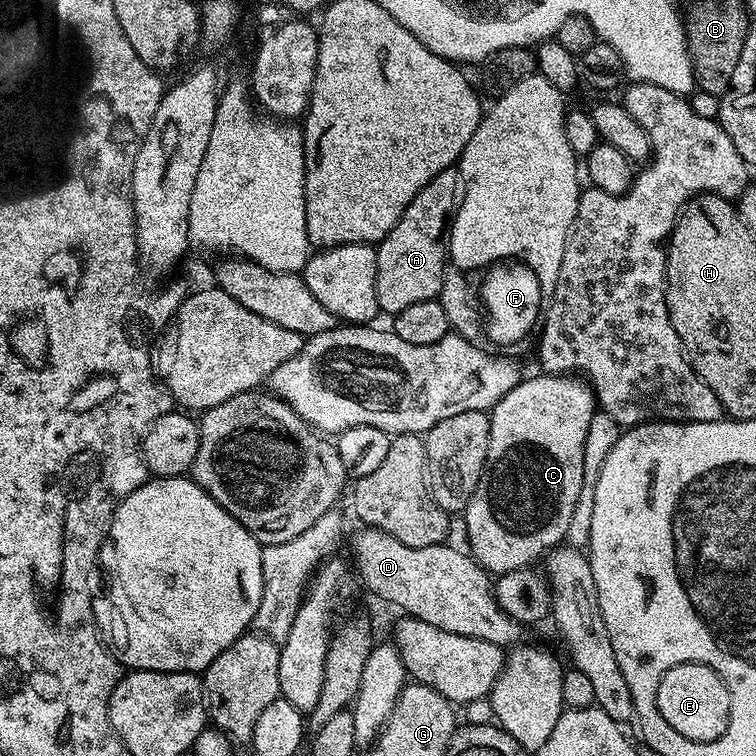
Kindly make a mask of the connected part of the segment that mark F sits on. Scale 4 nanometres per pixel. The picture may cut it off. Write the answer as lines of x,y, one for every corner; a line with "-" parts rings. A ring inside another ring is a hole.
501,262
486,273
480,302
484,311
484,332
496,344
510,346
524,339
539,323
544,293
537,276
519,262

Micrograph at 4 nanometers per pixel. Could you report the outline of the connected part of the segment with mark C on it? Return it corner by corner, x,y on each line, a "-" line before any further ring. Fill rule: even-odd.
539,374
521,379
514,390
507,392
495,406
490,409
490,446
486,450
486,462
482,470
482,478
470,498
470,502
465,506
462,519
464,528
468,531
468,544
470,555
485,572
489,574
499,574
527,568
535,565
536,559
547,557
553,548
561,547
565,543
568,531
570,530
570,518
574,515
574,506
578,506
578,494
582,494
582,482
586,479
584,472
584,451
588,448
588,431
592,428
592,415
597,415
598,405
596,394
588,387
588,381
575,375
554,376
551,374

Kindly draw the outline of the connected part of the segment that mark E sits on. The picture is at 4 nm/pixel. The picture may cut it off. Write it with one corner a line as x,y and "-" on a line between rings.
679,664
666,674
662,674
662,682
658,682
658,710
682,738
690,738
690,742
714,742
726,734
730,726
730,690
728,683
714,669
705,664

